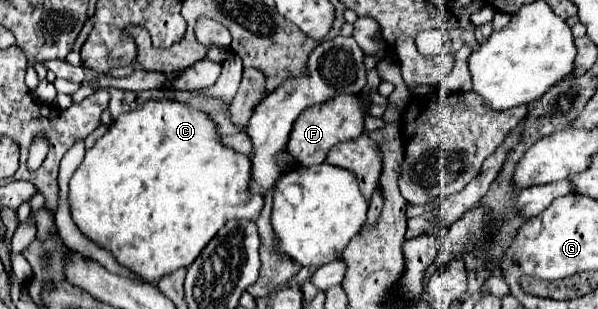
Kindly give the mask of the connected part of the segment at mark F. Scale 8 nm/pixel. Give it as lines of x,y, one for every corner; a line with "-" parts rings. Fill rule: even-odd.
337,95
335,99
329,99
327,103
319,103
315,107
309,107
299,115
299,119
293,123
293,131
289,135
287,151
293,155
293,159
305,167
319,165
325,161
327,151
341,141
355,139
363,133
363,109
369,103
369,97
363,95

